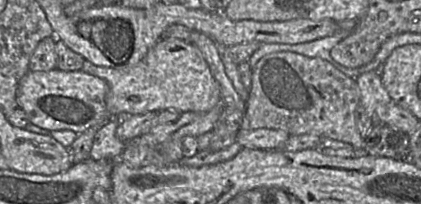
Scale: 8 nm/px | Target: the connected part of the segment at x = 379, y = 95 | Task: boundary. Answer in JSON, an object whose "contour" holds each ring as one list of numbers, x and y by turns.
{"contour":[[369,71,356,78,359,88,359,104,371,115,373,124,379,122,376,116,378,107,385,107,390,101,390,97,385,90,379,71]]}

